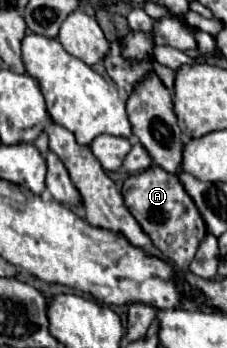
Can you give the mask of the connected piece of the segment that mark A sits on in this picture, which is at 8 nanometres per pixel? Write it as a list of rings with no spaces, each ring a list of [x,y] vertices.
[[[151,166],[139,174],[131,174],[121,188],[125,208],[139,222],[151,242],[171,260],[193,260],[199,244],[207,236],[207,226],[195,202],[175,174],[167,174],[159,166]]]

